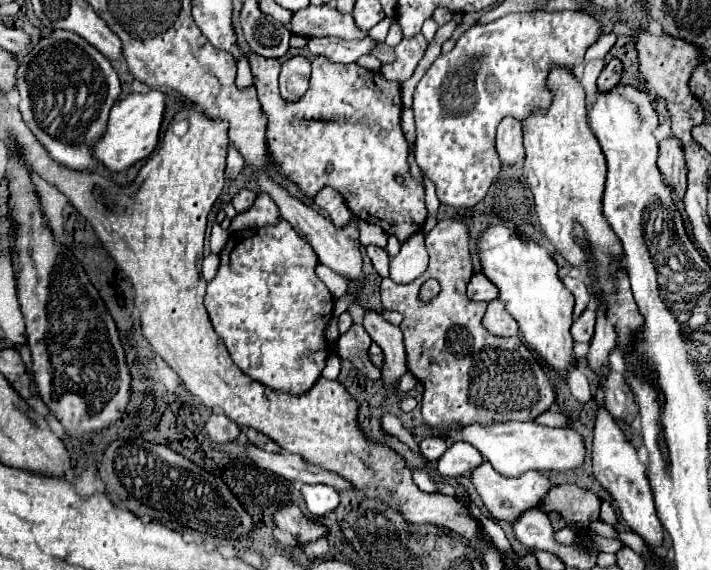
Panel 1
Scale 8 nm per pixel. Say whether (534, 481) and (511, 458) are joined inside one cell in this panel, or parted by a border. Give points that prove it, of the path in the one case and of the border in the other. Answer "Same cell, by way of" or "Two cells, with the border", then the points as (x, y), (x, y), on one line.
Two cells, with the border (485, 460), (499, 474), (509, 478), (522, 476), (525, 472), (531, 470), (551, 475)

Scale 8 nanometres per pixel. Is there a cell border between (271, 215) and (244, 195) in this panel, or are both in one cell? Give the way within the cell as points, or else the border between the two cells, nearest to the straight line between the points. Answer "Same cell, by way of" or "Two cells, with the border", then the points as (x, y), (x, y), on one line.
Two cells, with the border (238, 213), (242, 214), (243, 212), (249, 210), (249, 208), (251, 208), (251, 206), (255, 203), (255, 200), (257, 199), (258, 195)

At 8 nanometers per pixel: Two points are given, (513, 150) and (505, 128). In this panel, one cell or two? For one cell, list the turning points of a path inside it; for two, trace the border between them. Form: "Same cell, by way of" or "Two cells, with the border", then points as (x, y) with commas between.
Same cell, by way of (509, 139)

